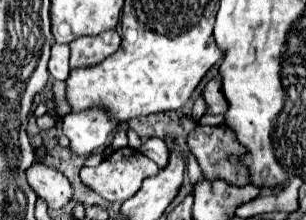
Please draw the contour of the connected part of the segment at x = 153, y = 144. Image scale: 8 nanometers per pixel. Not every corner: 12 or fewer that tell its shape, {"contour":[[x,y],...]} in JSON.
{"contour":[[159,137],[147,139],[139,153],[159,167],[167,165],[169,149]]}

